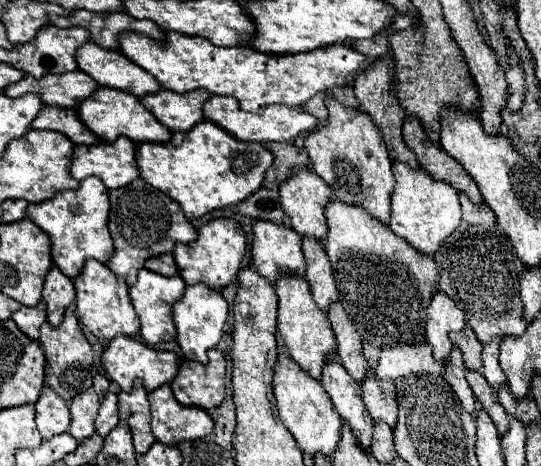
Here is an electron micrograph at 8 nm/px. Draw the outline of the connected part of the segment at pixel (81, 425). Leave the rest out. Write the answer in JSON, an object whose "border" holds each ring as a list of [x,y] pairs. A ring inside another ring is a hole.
{"border":[[[88,389],[70,401],[70,415],[72,415],[70,435],[76,441],[82,441],[84,437],[90,437],[94,433],[94,419],[98,415],[98,407],[100,399],[94,389]]]}

